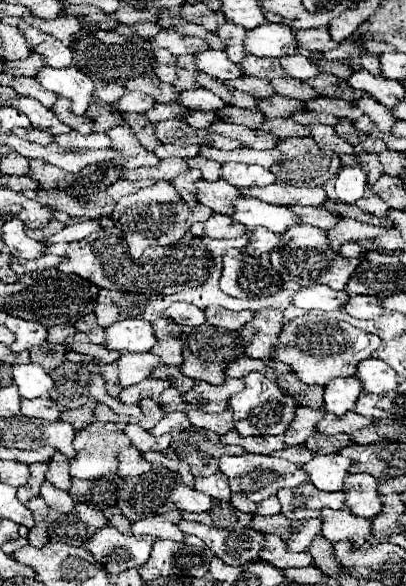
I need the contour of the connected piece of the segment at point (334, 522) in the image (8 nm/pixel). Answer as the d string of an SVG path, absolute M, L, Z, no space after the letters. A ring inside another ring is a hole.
M324 509L322 519L324 519L322 535L332 543L348 539L352 543L364 545L366 541L374 539L372 537L372 521L358 517L348 509L340 509L340 511Z

